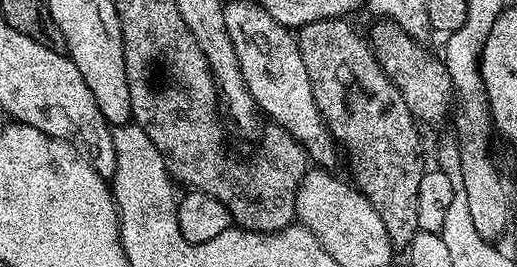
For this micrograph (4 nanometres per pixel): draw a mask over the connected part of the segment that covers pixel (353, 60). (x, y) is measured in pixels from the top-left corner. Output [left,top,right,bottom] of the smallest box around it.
[298,18,425,248]

